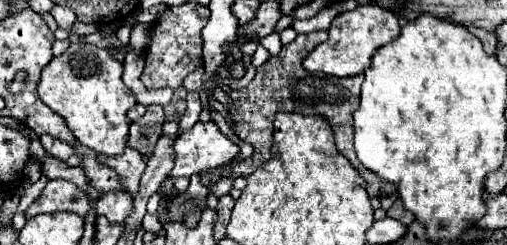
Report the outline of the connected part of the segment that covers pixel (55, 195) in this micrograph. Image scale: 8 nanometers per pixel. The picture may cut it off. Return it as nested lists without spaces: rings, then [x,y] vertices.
[[[49,180],[41,196],[25,210],[25,218],[35,218],[37,214],[53,214],[53,212],[75,212],[81,218],[93,208],[93,200],[87,192],[77,188],[69,180]]]

